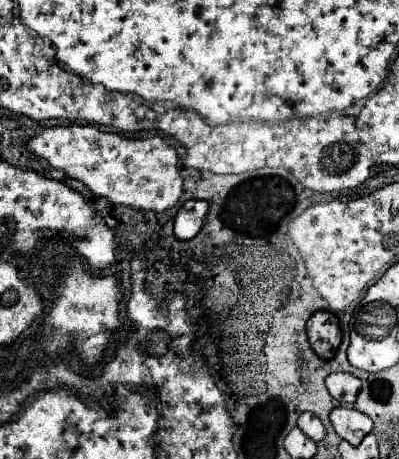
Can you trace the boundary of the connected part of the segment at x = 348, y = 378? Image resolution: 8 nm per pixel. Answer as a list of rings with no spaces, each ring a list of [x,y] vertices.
[[[331,373],[325,379],[325,385],[341,405],[353,405],[361,389],[361,379],[351,373]]]

